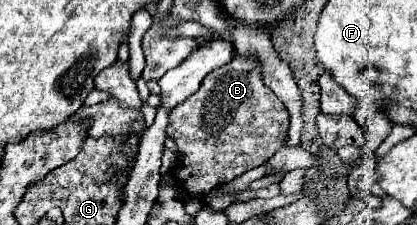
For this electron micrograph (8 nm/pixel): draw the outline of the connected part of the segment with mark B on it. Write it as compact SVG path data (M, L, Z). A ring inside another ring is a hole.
M232 58L222 68L210 72L202 80L198 92L194 92L190 98L174 106L170 112L170 124L166 128L166 136L172 138L178 148L178 164L174 168L174 180L190 198L208 194L214 188L232 182L234 178L242 176L252 168L262 166L268 158L272 158L284 146L284 140L288 140L288 126L290 126L288 110L278 100L278 96L264 86L258 62L248 58Z

